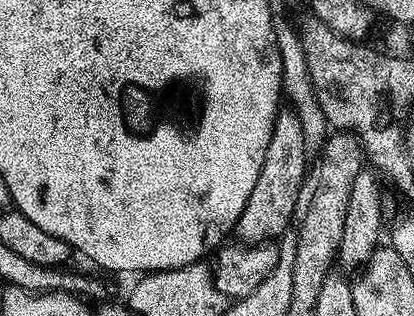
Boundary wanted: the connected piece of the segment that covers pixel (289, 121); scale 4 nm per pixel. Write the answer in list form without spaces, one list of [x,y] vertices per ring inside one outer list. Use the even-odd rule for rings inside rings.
[[[280,108],[269,135],[269,147],[265,147],[265,163],[261,163],[261,175],[257,175],[249,203],[245,203],[245,211],[241,211],[234,227],[234,232],[239,233],[240,242],[271,241],[282,237],[292,228],[297,193],[309,173],[307,156],[309,150],[305,135],[301,132],[301,119],[297,119],[294,108]]]

